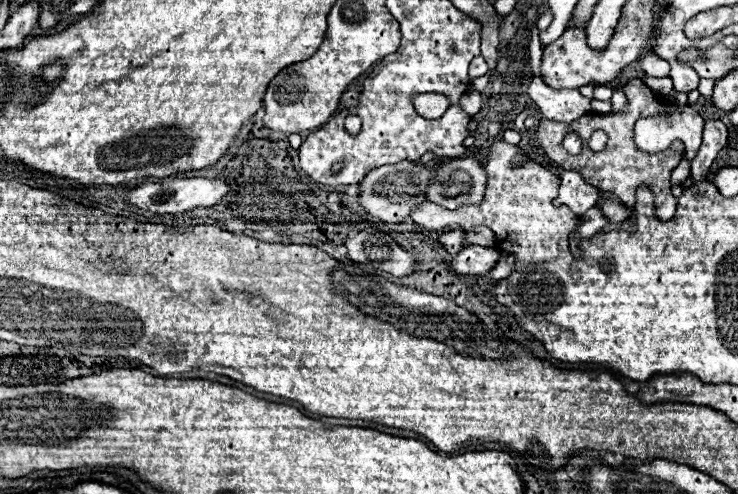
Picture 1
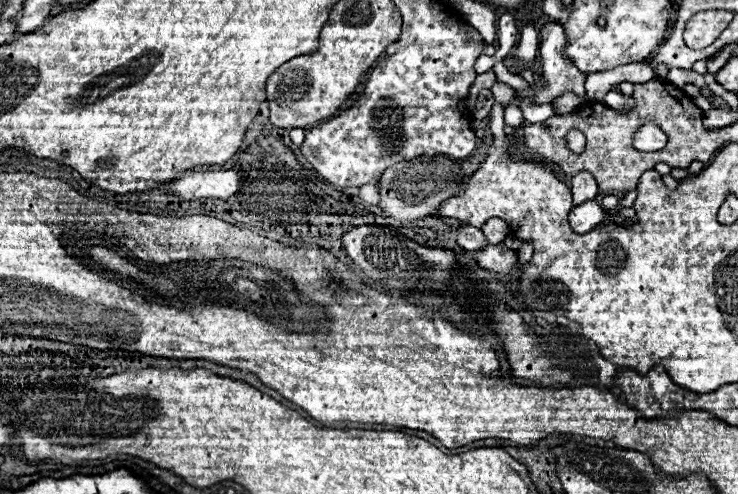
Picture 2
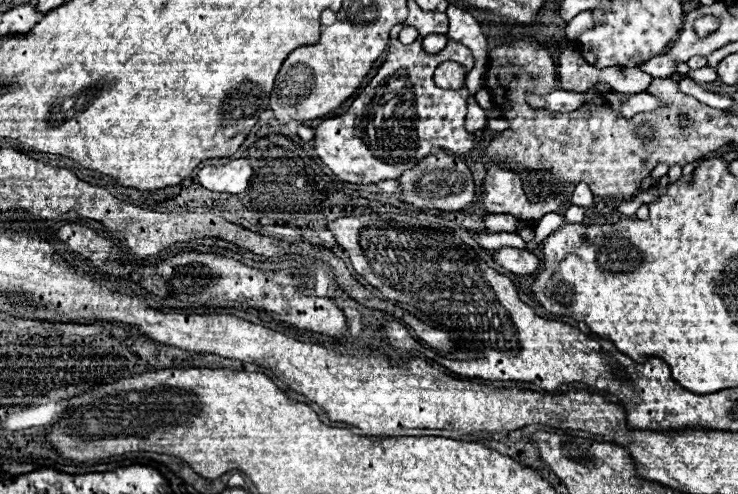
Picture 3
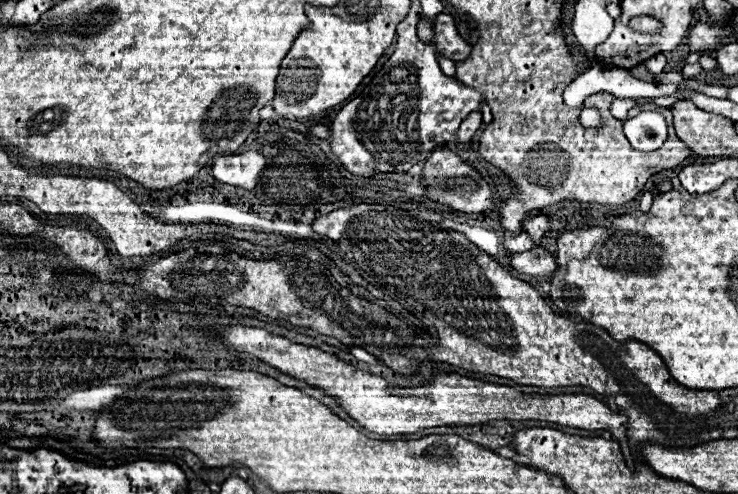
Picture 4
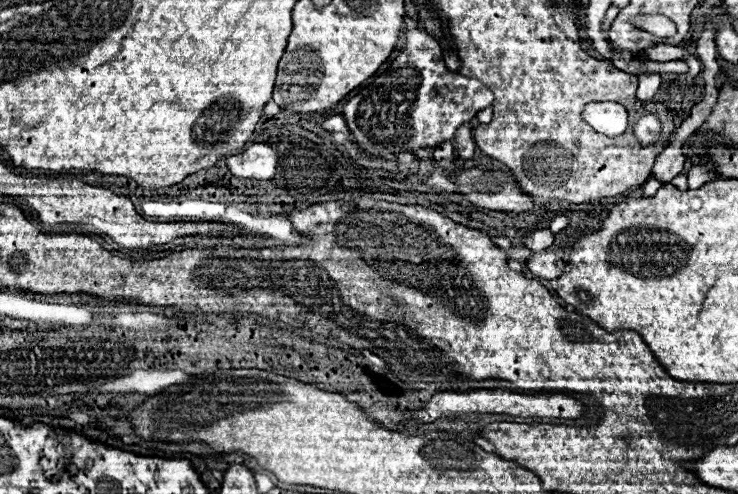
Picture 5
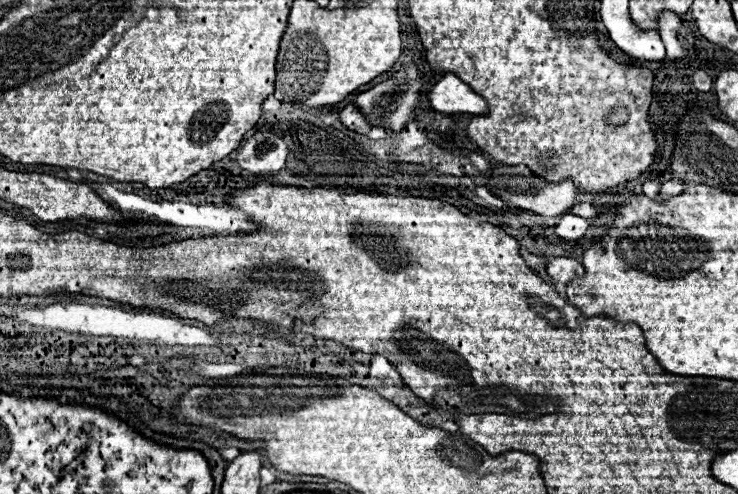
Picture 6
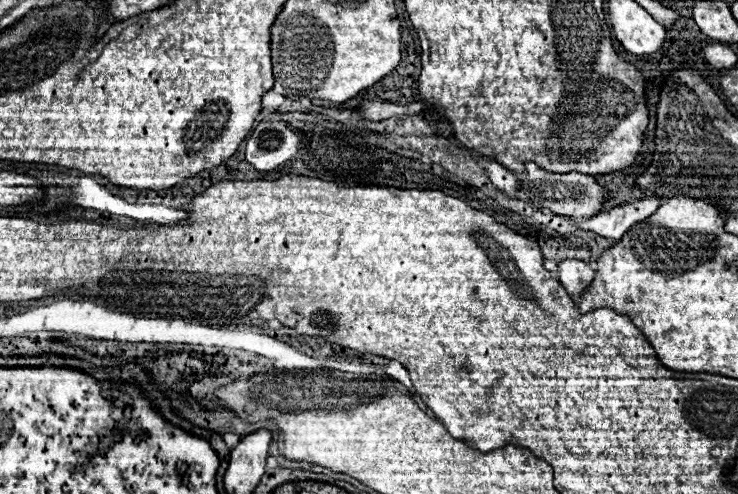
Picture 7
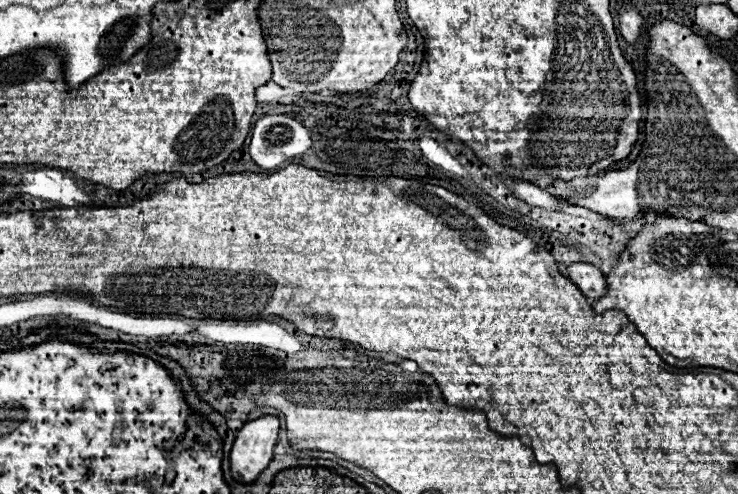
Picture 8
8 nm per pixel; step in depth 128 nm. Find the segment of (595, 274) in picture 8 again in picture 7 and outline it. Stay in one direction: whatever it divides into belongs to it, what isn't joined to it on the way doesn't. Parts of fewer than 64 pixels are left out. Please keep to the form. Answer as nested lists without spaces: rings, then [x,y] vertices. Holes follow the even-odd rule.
[[[562,260],[558,264],[558,280],[568,290],[568,294],[578,298],[580,292],[584,292],[592,284],[594,270],[588,262],[582,260]]]

